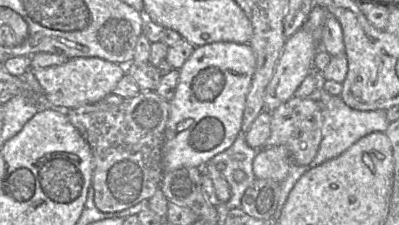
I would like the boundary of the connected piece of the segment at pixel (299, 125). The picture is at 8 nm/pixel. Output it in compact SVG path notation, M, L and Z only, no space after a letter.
M293 96L271 112L271 133L262 149L284 145L288 148L293 164L308 165L315 158L322 140L322 110L309 97Z

